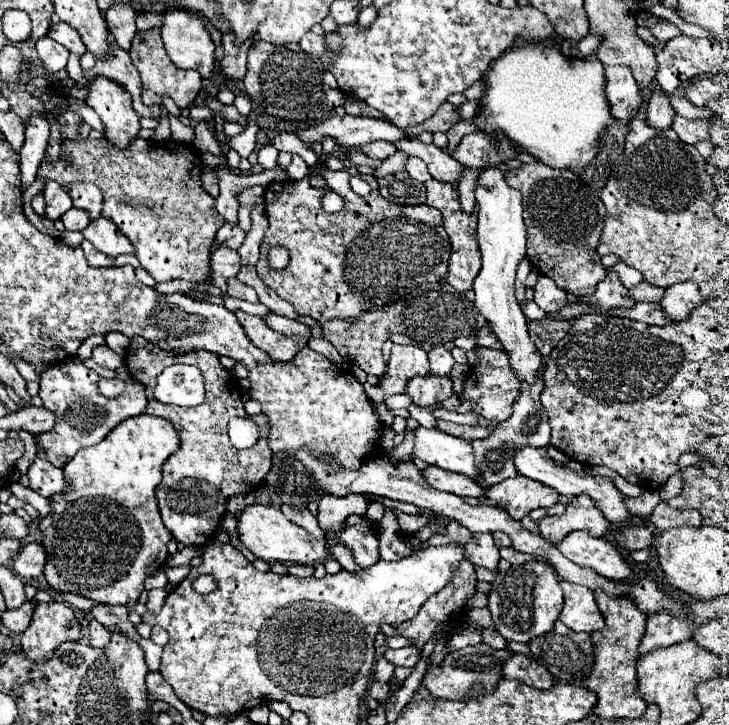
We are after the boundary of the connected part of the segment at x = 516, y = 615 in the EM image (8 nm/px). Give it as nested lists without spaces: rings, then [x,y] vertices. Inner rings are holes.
[[[530,561],[510,567],[506,573],[498,573],[492,591],[488,593],[488,609],[492,613],[494,627],[508,641],[530,643],[534,637],[554,629],[554,621],[562,611],[562,589],[554,569],[544,561]]]

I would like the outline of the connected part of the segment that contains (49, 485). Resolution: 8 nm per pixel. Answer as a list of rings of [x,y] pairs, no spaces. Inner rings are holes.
[[[40,453],[34,463],[28,469],[28,477],[30,477],[30,489],[34,489],[38,495],[42,497],[52,497],[60,491],[66,491],[68,485],[64,481],[64,473],[62,469],[50,465],[44,457],[44,453]]]

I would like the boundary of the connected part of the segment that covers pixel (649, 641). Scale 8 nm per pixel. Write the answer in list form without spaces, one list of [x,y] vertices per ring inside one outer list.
[[[658,613],[658,617],[648,617],[646,633],[638,645],[638,655],[646,655],[654,649],[668,647],[680,641],[690,639],[694,625],[686,625],[686,621],[678,621],[678,617],[666,617],[666,613]]]

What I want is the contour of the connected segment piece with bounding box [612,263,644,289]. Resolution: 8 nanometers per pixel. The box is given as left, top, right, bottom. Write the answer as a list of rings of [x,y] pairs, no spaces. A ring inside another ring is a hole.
[[[616,263],[616,265],[612,267],[612,271],[620,277],[620,281],[622,281],[622,285],[624,285],[626,289],[632,289],[632,287],[638,285],[640,281],[644,281],[644,279],[642,279],[642,273],[630,269],[630,267],[624,265],[624,263]]]

